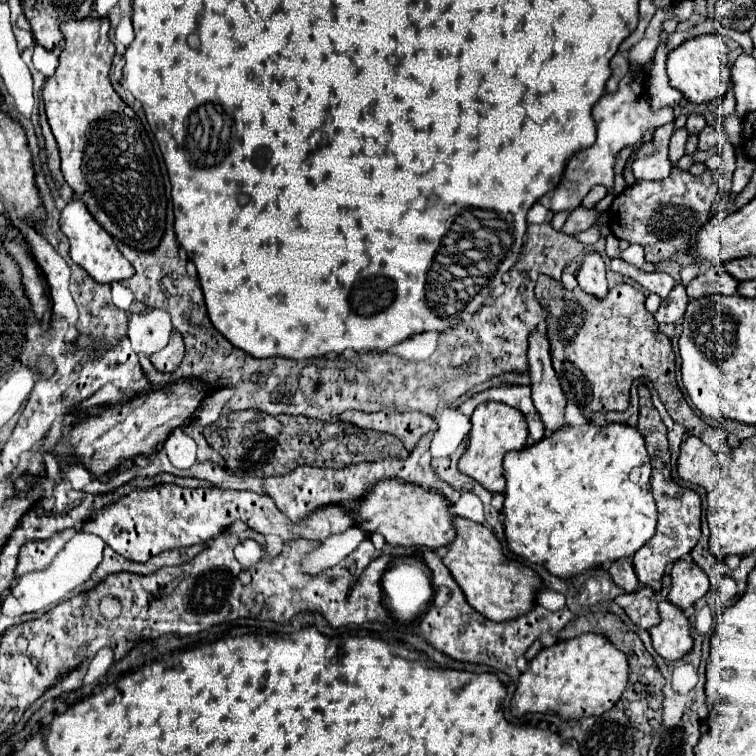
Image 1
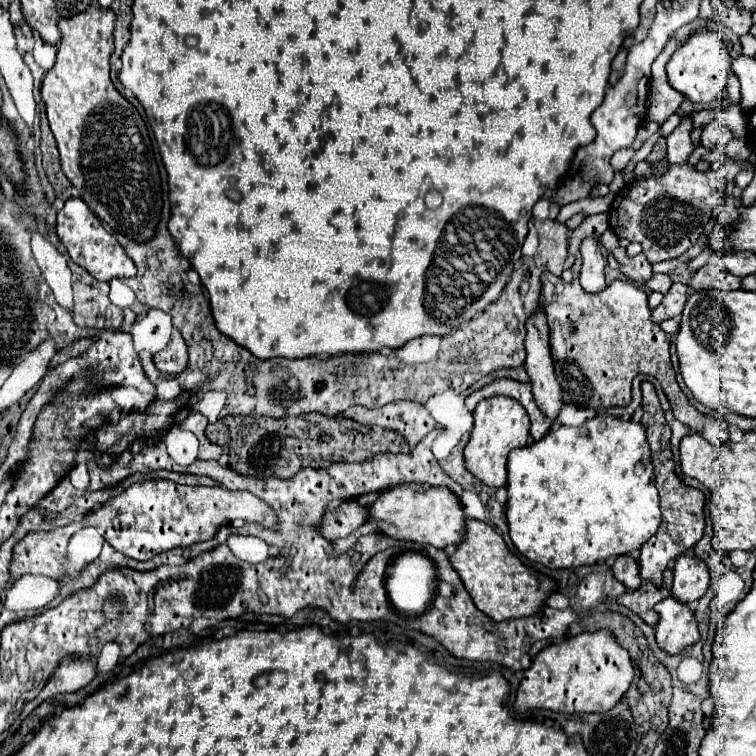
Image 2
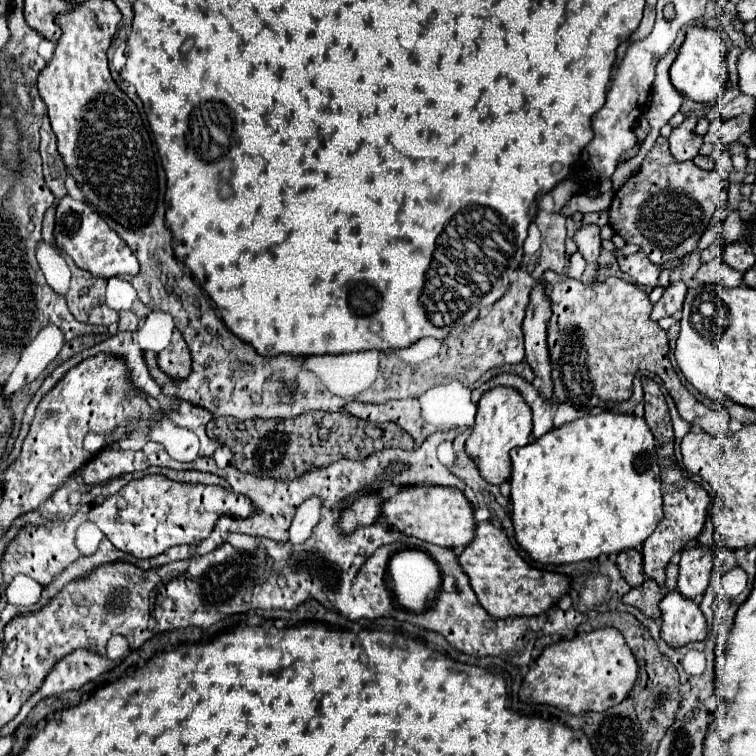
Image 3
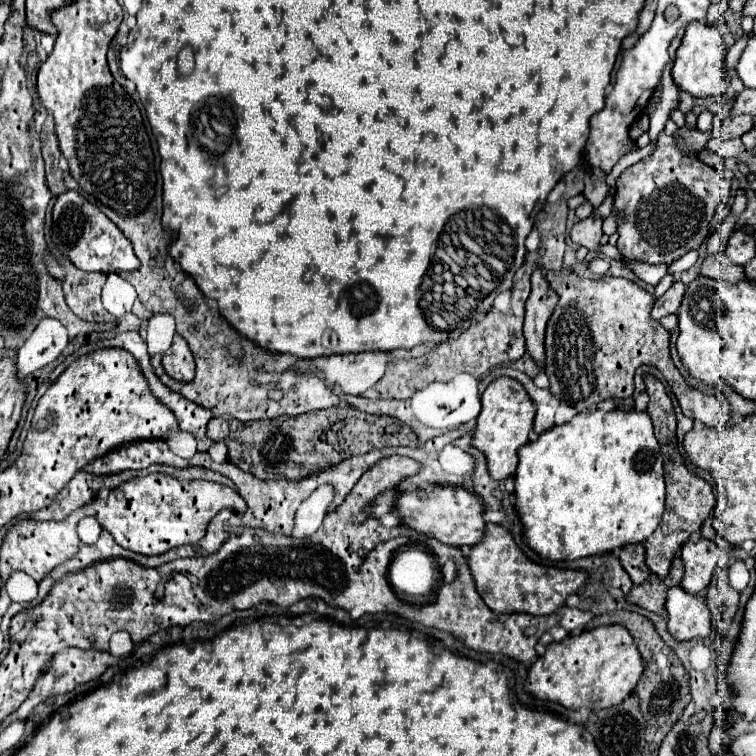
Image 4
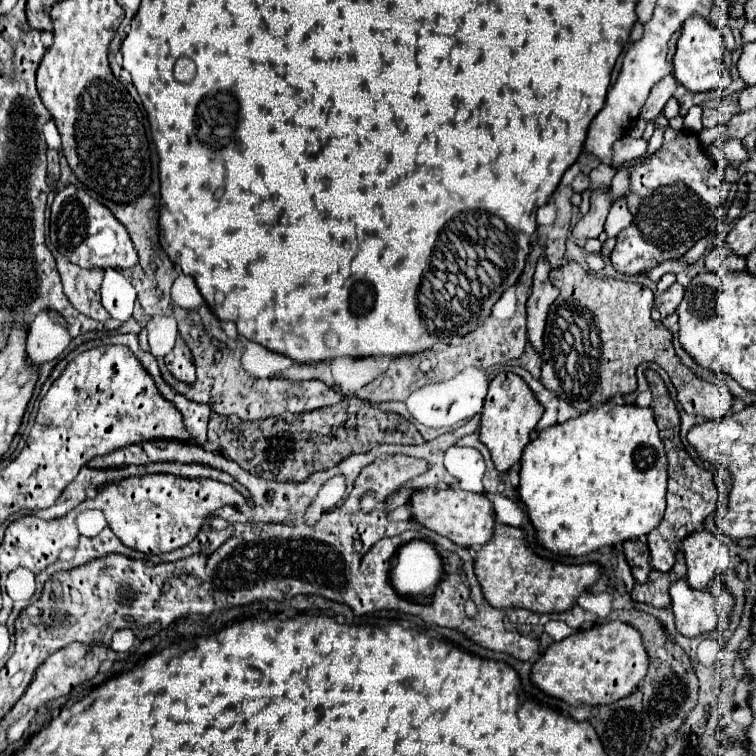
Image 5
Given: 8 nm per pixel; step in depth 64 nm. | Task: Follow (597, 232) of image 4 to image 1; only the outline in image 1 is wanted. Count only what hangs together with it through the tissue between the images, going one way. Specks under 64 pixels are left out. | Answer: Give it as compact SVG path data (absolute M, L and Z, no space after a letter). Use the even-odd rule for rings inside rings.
M586 252L582 258L582 268L578 272L578 284L584 292L604 298L608 292L606 284L606 268L602 262L602 256L598 252Z

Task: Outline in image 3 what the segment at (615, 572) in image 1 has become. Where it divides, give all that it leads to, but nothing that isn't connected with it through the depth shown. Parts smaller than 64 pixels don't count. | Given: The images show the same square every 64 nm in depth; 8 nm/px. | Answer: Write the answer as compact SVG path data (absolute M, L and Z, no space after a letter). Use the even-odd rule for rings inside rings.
M632 548L632 550L624 550L618 554L618 568L622 572L622 576L626 578L626 582L634 588L634 586L640 586L646 576L644 576L644 568L642 568L642 554L638 548Z

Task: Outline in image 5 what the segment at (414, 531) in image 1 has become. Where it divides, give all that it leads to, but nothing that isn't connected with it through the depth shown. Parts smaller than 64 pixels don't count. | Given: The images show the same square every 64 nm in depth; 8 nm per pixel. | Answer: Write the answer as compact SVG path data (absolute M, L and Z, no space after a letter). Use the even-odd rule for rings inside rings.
M444 488L444 490L418 490L412 500L412 512L414 520L424 524L426 528L450 538L454 544L464 546L464 548L482 548L486 542L494 538L494 526L496 526L496 516L494 516L494 504L486 498L486 494L476 494L476 492L466 492L460 488Z

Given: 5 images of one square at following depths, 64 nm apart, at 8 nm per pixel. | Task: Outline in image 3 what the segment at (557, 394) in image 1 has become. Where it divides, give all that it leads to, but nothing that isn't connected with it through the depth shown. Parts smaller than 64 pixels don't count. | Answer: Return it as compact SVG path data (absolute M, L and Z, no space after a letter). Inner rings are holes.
M536 282L530 294L530 304L524 318L524 340L526 340L526 360L532 366L534 374L544 380L542 394L552 398L550 382L550 364L548 364L548 346L546 346L546 324L552 316L552 302L544 290L542 282Z

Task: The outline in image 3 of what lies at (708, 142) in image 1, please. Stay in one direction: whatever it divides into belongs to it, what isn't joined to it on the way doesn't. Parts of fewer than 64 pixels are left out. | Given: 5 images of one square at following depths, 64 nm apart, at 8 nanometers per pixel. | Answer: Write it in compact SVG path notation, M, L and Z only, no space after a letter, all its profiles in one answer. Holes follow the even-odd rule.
M748 116L742 118L732 118L732 120L722 120L722 122L712 122L708 134L704 136L704 142L714 142L716 146L726 146L732 144L740 138L740 134L744 134L746 130L750 130L754 126L754 120Z

